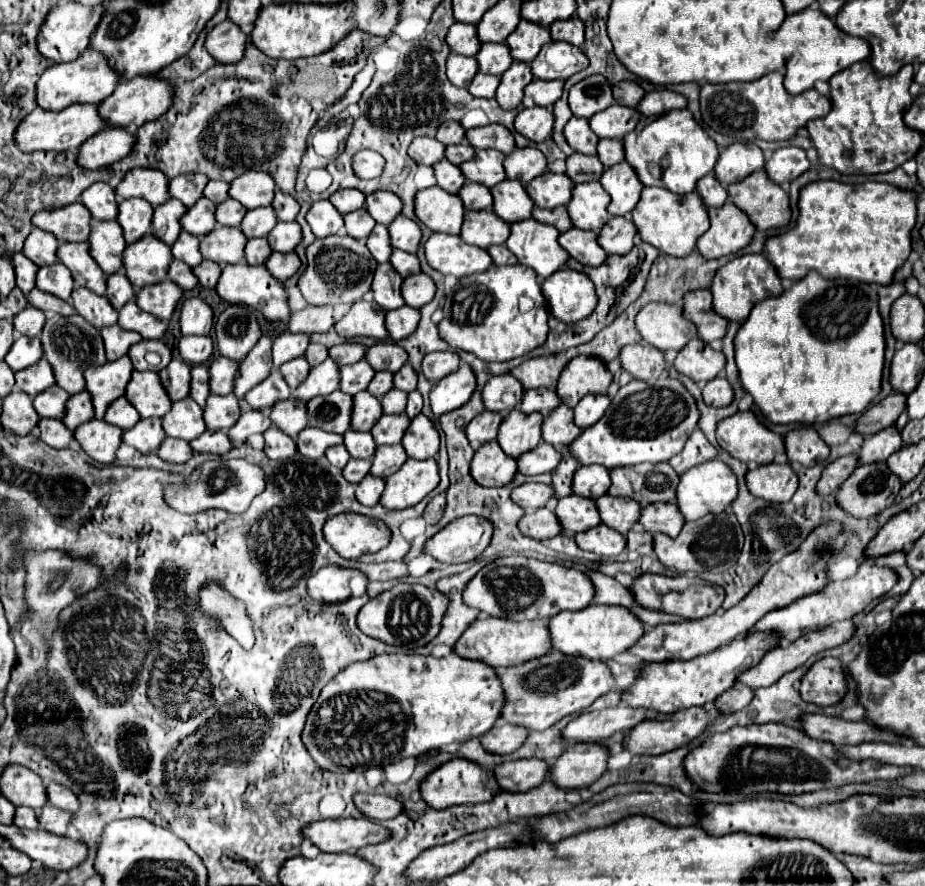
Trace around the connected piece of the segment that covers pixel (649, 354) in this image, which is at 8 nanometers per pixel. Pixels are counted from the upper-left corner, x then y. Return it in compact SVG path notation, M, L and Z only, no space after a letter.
M648 343L640 345L626 345L620 351L620 361L622 367L640 381L652 381L658 379L664 369L666 369L666 359L664 353Z

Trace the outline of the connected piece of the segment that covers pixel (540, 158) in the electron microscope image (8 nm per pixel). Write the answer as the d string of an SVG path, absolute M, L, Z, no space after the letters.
M516 147L504 161L506 177L518 179L524 185L530 183L534 177L542 175L546 169L546 155L536 147Z

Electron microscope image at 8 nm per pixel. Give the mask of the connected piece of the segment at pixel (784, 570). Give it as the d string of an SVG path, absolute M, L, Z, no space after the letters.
M828 521L818 525L810 535L802 541L802 545L786 553L778 563L774 563L762 577L762 581L732 609L728 609L724 615L708 615L704 619L684 621L684 623L670 623L670 625L656 625L650 633L642 635L642 639L630 647L628 651L636 655L640 661L668 661L668 659L694 659L698 655L710 653L720 645L730 643L736 637L748 635L754 625L768 613L780 607L786 607L788 603L808 595L822 591L828 583L828 565L834 563L838 551L834 551L836 537L842 535L842 523L840 521Z

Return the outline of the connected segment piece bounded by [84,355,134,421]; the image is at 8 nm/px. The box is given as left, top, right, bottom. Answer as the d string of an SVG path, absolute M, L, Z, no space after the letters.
M124 355L118 361L108 361L100 367L88 367L86 377L86 389L92 395L94 403L94 415L96 419L104 419L104 411L108 409L108 403L112 399L118 399L124 395L124 387L128 385L128 379L132 377L132 361L128 355Z

